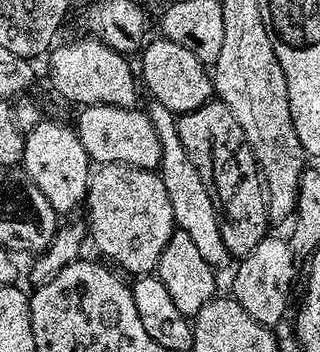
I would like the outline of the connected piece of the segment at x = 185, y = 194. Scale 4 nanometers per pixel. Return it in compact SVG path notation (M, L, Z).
M155 102L149 103L146 111L150 122L154 122L154 130L158 140L162 142L162 158L160 159L159 174L166 186L166 194L170 194L170 210L174 210L174 222L179 231L187 234L194 242L194 247L209 258L229 255L226 242L222 242L220 229L220 213L208 189L208 184L202 182L202 174L198 174L198 166L190 158L186 146L180 137L180 125L177 113L166 110L166 106Z

